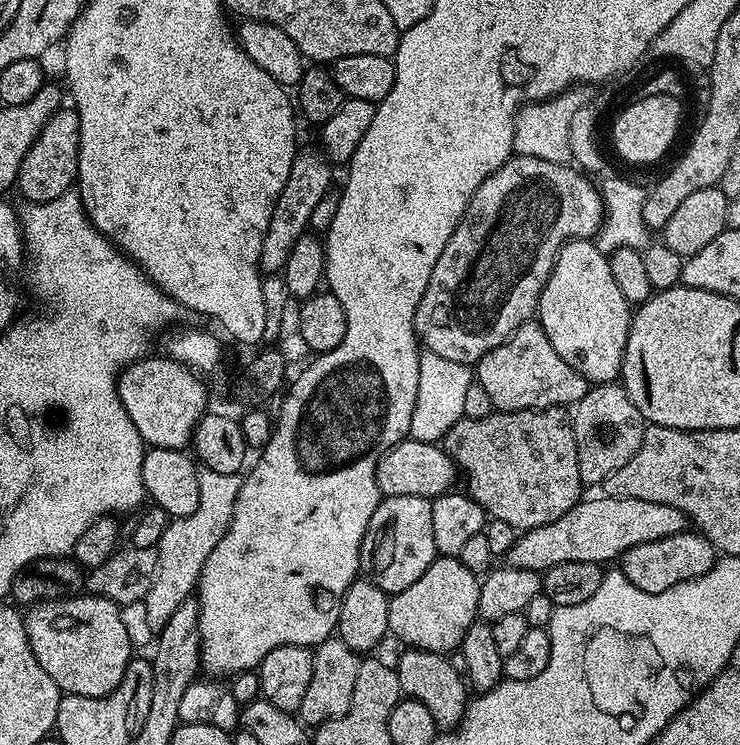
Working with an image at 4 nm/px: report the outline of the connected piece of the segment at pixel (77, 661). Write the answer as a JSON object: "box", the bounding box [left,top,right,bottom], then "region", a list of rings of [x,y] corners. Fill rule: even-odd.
{"box":[24,594,134,698],"region":[[[91,594],[41,600],[27,609],[24,625],[34,656],[54,678],[61,693],[98,698],[110,694],[122,682],[134,649],[120,617],[121,606],[106,597]]]}

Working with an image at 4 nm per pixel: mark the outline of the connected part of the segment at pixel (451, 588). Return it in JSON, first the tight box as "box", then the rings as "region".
{"box":[388,555,481,654],"region":[[[437,555],[436,561],[414,582],[414,586],[406,586],[406,590],[395,593],[388,601],[388,631],[401,640],[401,645],[410,648],[421,648],[431,652],[452,654],[459,649],[466,638],[466,630],[477,623],[479,610],[478,596],[481,581],[477,573],[466,570],[462,562],[455,556]]]}

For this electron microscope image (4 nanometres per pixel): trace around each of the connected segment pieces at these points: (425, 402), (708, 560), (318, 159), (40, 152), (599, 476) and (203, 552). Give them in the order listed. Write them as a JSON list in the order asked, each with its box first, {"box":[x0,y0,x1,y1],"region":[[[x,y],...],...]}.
[{"box":[410,351,474,444],"region":[[[421,351],[418,366],[418,398],[410,422],[411,439],[434,444],[443,441],[444,436],[454,426],[454,422],[465,419],[462,406],[466,399],[466,390],[474,383],[474,372],[462,362],[450,362],[438,358],[438,354]]]},{"box":[618,530,718,594],"region":[[[685,530],[670,538],[658,538],[654,542],[642,542],[630,550],[626,550],[619,561],[618,568],[630,578],[638,590],[646,590],[650,594],[658,594],[662,590],[670,590],[687,580],[698,578],[712,569],[718,553],[705,536],[699,531]]]},{"box":[261,147,333,273],"region":[[[301,147],[290,166],[290,178],[286,178],[286,186],[282,186],[282,194],[278,194],[278,202],[274,206],[274,214],[270,218],[270,226],[266,230],[266,238],[262,242],[261,269],[265,273],[279,273],[286,266],[286,258],[294,250],[294,242],[309,231],[310,214],[314,214],[318,202],[333,187],[333,165],[319,147]]]},{"box":[15,107,80,204],"region":[[[61,107],[42,126],[34,146],[22,158],[20,173],[16,176],[15,187],[20,188],[23,198],[30,204],[50,202],[66,194],[77,183],[78,154],[80,153],[80,120],[71,107]]]},{"box":[570,382,646,486],"region":[[[620,382],[589,387],[588,393],[571,409],[570,415],[574,430],[574,442],[578,450],[580,483],[584,486],[588,486],[588,484],[603,485],[604,479],[610,474],[614,474],[614,470],[622,470],[622,466],[626,466],[626,462],[630,462],[630,458],[634,458],[644,437],[646,427],[644,416],[638,410],[638,406],[634,406],[623,383]]]},{"box":[143,467,243,634],"region":[[[205,467],[199,469],[198,507],[186,517],[169,521],[168,528],[163,532],[159,542],[156,542],[156,570],[150,590],[143,600],[146,606],[146,620],[154,634],[158,634],[166,626],[174,611],[195,591],[206,558],[221,541],[222,534],[232,521],[234,504],[242,480],[243,477],[239,473],[221,474]]]}]

